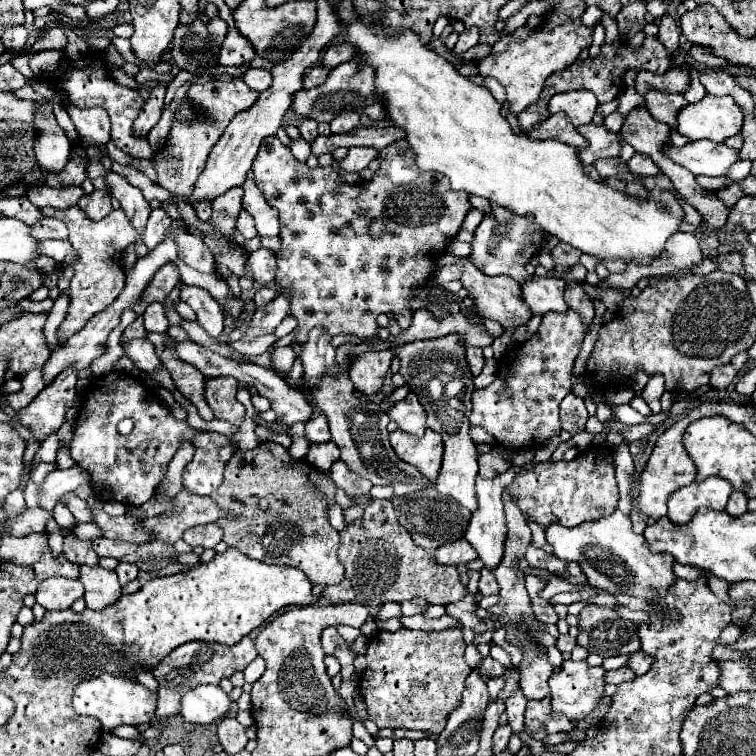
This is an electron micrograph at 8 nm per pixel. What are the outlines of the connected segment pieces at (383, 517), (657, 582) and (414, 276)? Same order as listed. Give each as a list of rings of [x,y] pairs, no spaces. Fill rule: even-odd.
[[[373,499],[365,507],[363,523],[347,525],[339,531],[339,537],[339,561],[357,593],[355,603],[365,605],[371,617],[375,617],[387,601],[401,603],[413,597],[423,597],[431,605],[449,605],[467,595],[467,587],[463,585],[457,567],[439,565],[425,549],[415,545],[411,535],[397,521],[391,501]]]
[[[621,511],[571,529],[555,523],[545,531],[545,535],[553,545],[553,555],[563,561],[577,561],[587,575],[589,585],[595,589],[627,593],[651,601],[657,595],[665,595],[673,585],[673,579],[677,579],[673,573],[675,559],[669,553],[651,553],[645,537],[633,533],[631,519]]]
[[[275,135],[267,137],[252,164],[254,180],[271,207],[279,211],[281,219],[281,249],[277,253],[277,277],[279,293],[289,297],[289,313],[297,319],[297,333],[293,343],[303,345],[309,329],[323,327],[329,335],[355,335],[369,339],[377,335],[377,315],[395,315],[401,329],[411,325],[413,309],[409,301],[415,297],[415,289],[423,287],[429,275],[433,277],[437,261],[445,255],[449,243],[461,229],[465,213],[471,209],[469,193],[453,191],[449,179],[441,173],[423,171],[413,165],[413,151],[405,139],[395,141],[381,149],[381,165],[373,173],[373,179],[347,185],[339,179],[331,167],[307,167],[297,161],[287,145]],[[373,219],[383,219],[385,231],[381,237],[371,237],[369,225]]]

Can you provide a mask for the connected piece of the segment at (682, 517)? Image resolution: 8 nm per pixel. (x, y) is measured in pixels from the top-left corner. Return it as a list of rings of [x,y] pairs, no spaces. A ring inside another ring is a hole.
[[[709,477],[701,483],[691,483],[687,487],[677,489],[669,497],[667,517],[673,523],[683,525],[693,517],[693,513],[699,507],[709,507],[709,509],[723,511],[731,493],[733,493],[733,487],[729,485],[729,481],[725,481],[721,477]]]

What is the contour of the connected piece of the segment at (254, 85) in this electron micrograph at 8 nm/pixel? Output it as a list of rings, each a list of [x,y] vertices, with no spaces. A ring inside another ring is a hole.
[[[247,69],[243,79],[251,89],[255,89],[259,93],[269,89],[269,85],[271,85],[271,73],[267,69]]]

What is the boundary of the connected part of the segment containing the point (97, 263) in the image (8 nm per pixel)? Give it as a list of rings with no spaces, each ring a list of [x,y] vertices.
[[[77,205],[67,207],[67,209],[55,209],[53,215],[63,215],[63,223],[69,229],[69,241],[79,253],[79,261],[73,263],[75,275],[73,275],[71,287],[69,287],[71,305],[69,305],[65,321],[59,325],[59,331],[57,331],[57,341],[65,343],[73,333],[77,333],[85,327],[85,321],[89,321],[89,317],[93,317],[101,309],[107,309],[121,293],[121,289],[125,285],[121,253],[137,239],[137,231],[125,217],[123,209],[113,209],[101,221],[87,219],[85,213]]]

